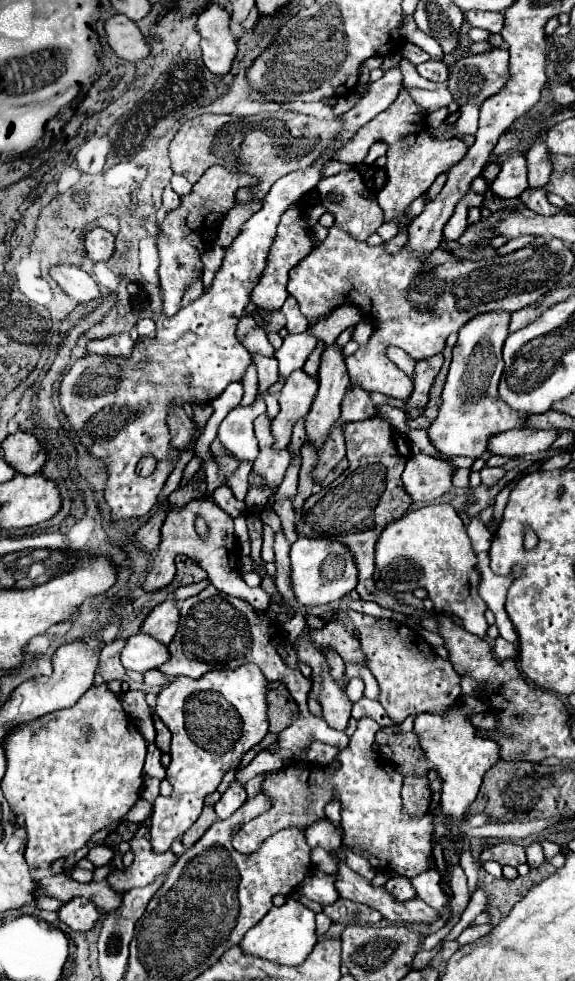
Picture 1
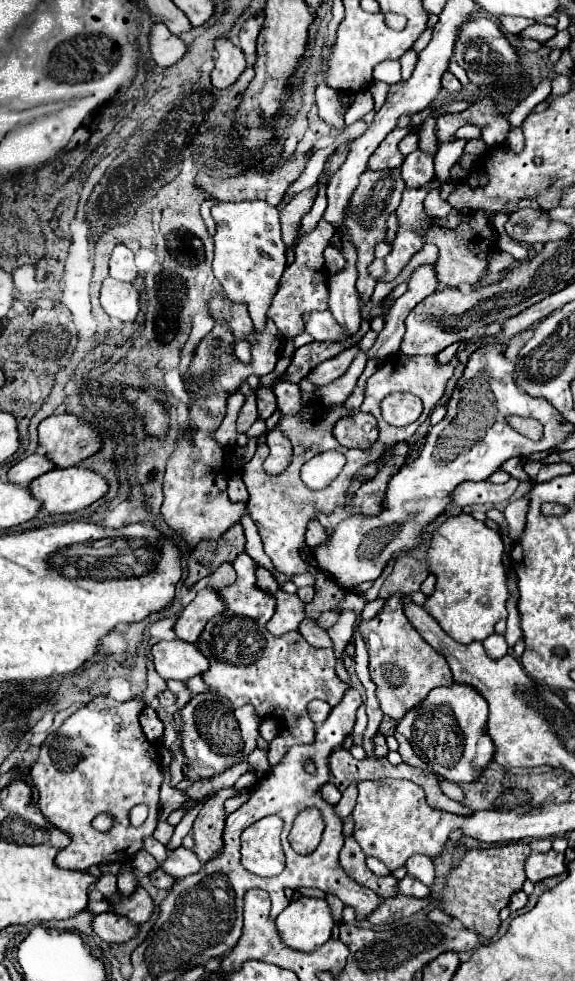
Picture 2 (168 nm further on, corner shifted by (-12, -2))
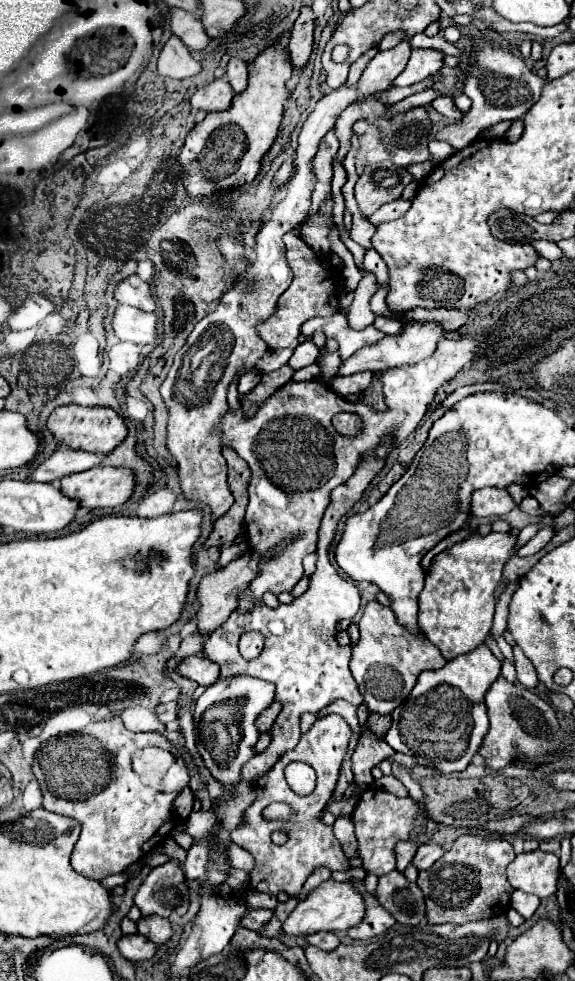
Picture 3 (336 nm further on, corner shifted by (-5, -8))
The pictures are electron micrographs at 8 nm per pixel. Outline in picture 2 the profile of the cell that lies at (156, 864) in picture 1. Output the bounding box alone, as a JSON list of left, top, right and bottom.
[161,846,201,880]

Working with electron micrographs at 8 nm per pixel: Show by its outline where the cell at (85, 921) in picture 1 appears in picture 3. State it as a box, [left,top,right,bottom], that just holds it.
[118,934,158,962]

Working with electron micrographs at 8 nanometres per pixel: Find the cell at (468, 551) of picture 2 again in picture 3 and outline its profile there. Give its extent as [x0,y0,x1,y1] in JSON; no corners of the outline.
[418,534,518,660]

